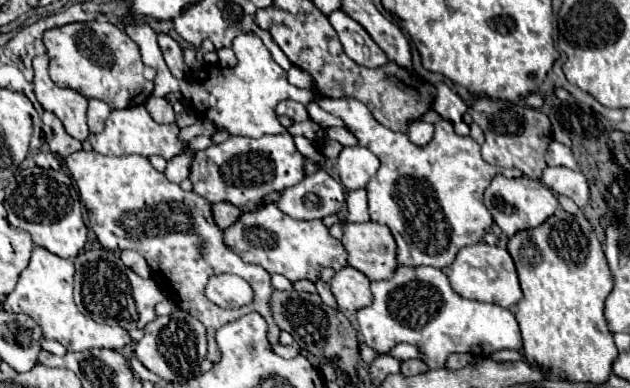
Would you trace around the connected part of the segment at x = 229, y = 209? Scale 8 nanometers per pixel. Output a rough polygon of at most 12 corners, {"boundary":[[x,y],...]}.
{"boundary":[[226,202],[212,204],[214,222],[220,228],[232,226],[240,208]]}

